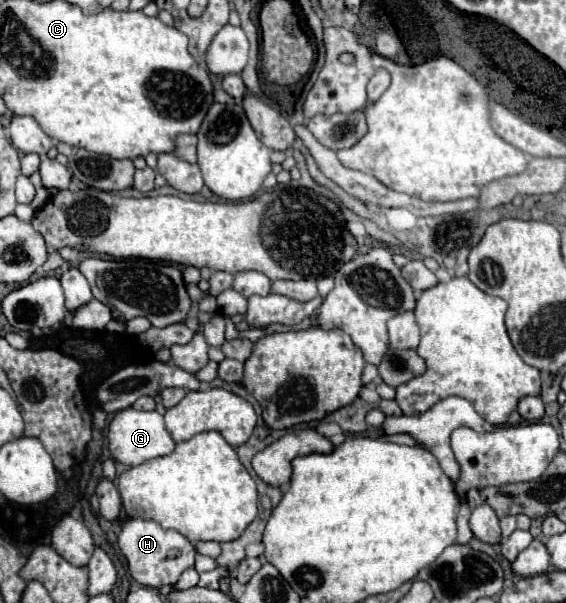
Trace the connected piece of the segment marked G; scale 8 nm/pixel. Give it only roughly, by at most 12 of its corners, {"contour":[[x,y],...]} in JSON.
{"contour":[[118,411],[108,427],[114,461],[128,467],[170,455],[158,411]]}

